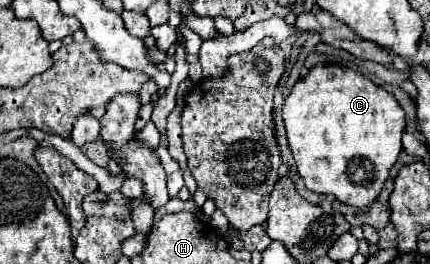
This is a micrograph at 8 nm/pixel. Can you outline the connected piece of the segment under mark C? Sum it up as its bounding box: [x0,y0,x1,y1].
[284,63,404,207]

